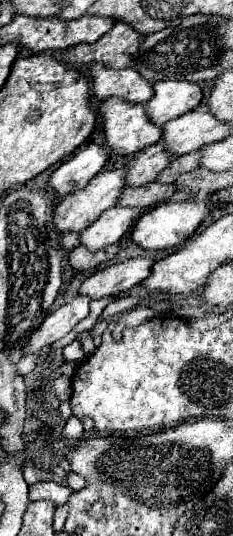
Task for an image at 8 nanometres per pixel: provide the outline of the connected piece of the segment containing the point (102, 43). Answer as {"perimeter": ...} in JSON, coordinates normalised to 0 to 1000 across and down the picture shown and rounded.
{"perimeter":[[[494,41],[494,49],[451,60],[399,82],[322,82],[270,97],[270,112],[296,119],[391,119],[433,116],[459,127],[545,127],[579,123],[597,112],[605,63],[554,52],[554,45]]]}

